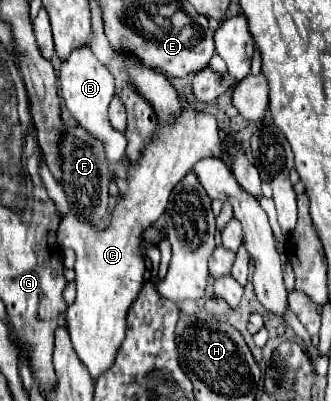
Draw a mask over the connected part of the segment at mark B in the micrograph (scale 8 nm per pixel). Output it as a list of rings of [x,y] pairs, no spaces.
[[[88,45],[74,49],[66,61],[62,61],[60,71],[58,71],[58,79],[60,79],[60,89],[62,89],[62,97],[64,103],[70,111],[70,115],[84,127],[88,129],[94,137],[98,137],[104,143],[106,149],[106,157],[110,161],[110,169],[114,175],[114,163],[120,161],[124,157],[126,151],[126,137],[118,131],[114,131],[108,123],[108,105],[114,97],[114,77],[112,73],[96,59],[96,55],[92,53],[92,49]]]

